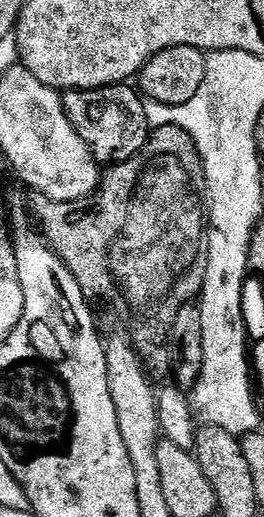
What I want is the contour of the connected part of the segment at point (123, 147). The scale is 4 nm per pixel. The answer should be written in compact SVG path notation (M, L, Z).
M119 83L105 85L103 89L71 89L62 93L62 106L72 127L76 127L80 139L90 148L91 158L103 161L106 167L138 154L152 132L143 98L130 87Z

